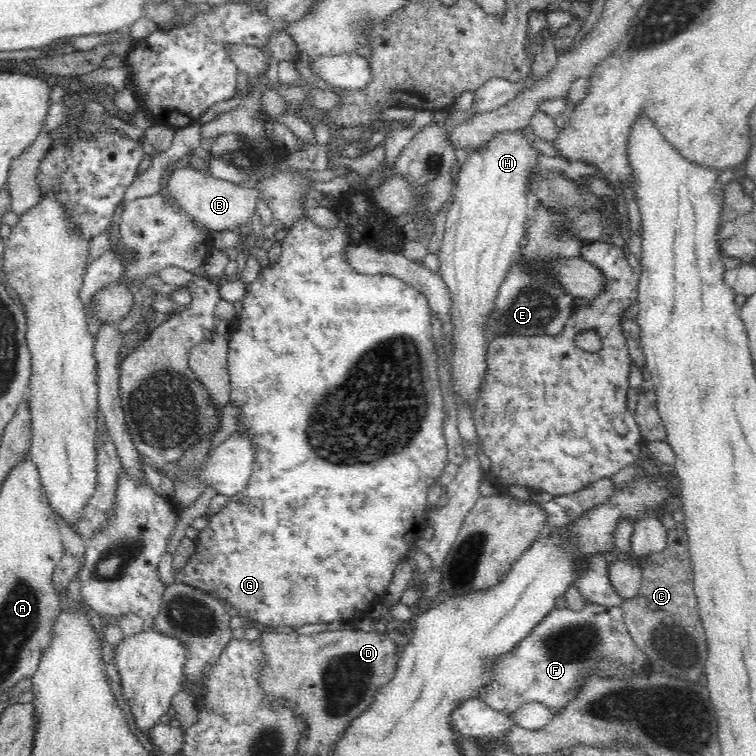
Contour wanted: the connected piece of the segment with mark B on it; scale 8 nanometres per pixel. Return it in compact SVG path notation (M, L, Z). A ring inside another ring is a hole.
M195 161L189 167L178 168L169 177L167 190L171 199L175 200L184 213L198 220L210 231L235 231L248 220L254 220L258 216L256 208L260 199L256 189L251 190L251 188L212 177L201 163Z

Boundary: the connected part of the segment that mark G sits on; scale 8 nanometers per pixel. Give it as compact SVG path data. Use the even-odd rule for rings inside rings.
M345 196L340 201L340 204L335 207L335 214L337 215L340 222L344 222L344 226L336 229L330 228L320 228L317 226L306 214L300 217L296 222L292 223L286 231L287 234L281 246L281 255L277 260L277 263L268 266L266 269L262 269L259 273L257 279L250 284L246 284L246 296L242 300L243 311L240 316L236 316L230 324L230 338L228 339L228 373L230 373L230 386L232 386L232 402L238 404L242 408L242 430L246 430L250 436L251 440L256 442L255 448L257 450L255 464L253 465L252 477L250 478L249 484L246 485L244 491L238 492L236 496L230 496L227 505L221 509L218 513L209 516L209 527L205 531L200 531L199 537L194 540L196 544L195 553L191 558L187 559L187 563L183 566L183 569L177 574L175 573L176 581L190 585L204 594L209 594L214 598L220 600L225 598L228 604L231 604L234 608L236 614L243 617L244 620L254 620L260 624L265 624L269 627L278 626L304 626L304 624L318 624L318 623L332 623L334 620L339 621L349 621L360 619L367 614L369 609L379 600L381 600L386 593L388 586L392 582L392 577L394 576L394 570L396 566L400 564L406 558L406 552L410 549L409 545L406 548L400 548L398 546L398 540L404 538L408 532L417 533L419 530L416 524L416 512L418 510L426 510L429 508L428 502L426 501L426 496L428 496L428 490L432 486L436 486L439 483L439 479L442 476L443 470L446 464L449 462L447 457L447 445L444 438L443 424L444 424L444 398L442 397L442 390L440 389L440 378L438 377L438 355L436 355L436 346L434 345L434 339L432 337L432 322L430 321L431 308L429 307L429 302L427 301L426 295L423 295L419 290L416 290L410 284L396 278L396 276L385 275L385 274L360 274L356 272L348 257L346 257L346 248L348 244L373 244L374 246L382 247L383 244L388 242L388 236L393 234L400 239L399 226L394 226L390 223L390 217L392 215L387 214L386 210L382 207L372 207L371 217L369 220L360 220L360 217L354 213L353 204L350 203L352 198Z

